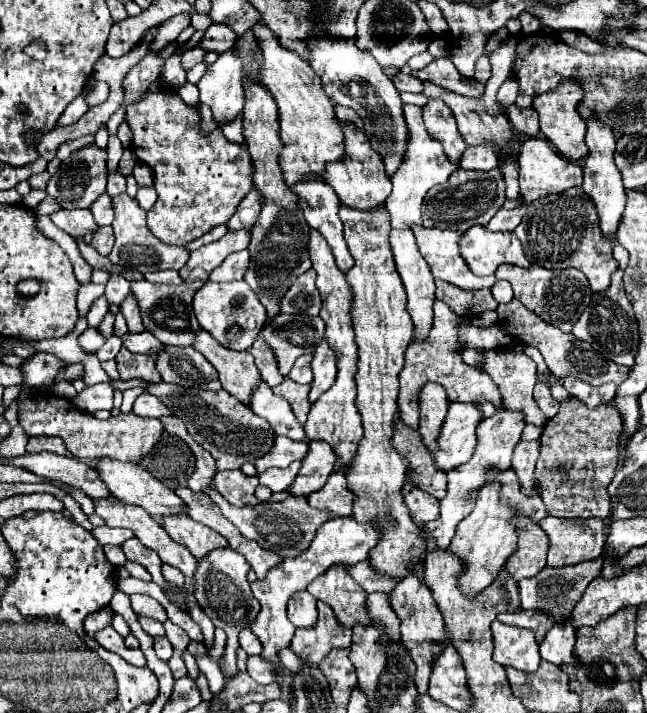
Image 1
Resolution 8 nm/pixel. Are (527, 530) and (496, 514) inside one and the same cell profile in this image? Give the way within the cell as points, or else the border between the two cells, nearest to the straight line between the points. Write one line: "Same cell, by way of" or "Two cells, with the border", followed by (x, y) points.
Two cells, with the border (504, 568), (507, 559), (516, 551), (518, 539), (516, 529), (513, 527), (513, 524), (510, 522), (510, 520), (513, 517), (520, 515)

